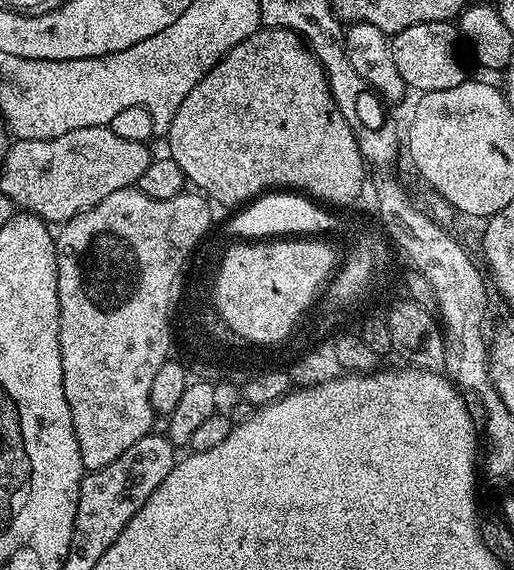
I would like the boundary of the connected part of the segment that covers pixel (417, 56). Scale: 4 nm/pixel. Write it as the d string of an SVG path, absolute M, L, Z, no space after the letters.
M452 21L414 23L414 27L406 27L406 31L395 34L391 42L398 75L402 75L409 90L417 89L420 95L430 91L446 91L446 87L458 87L458 83L466 80L464 61L460 58L462 38Z

